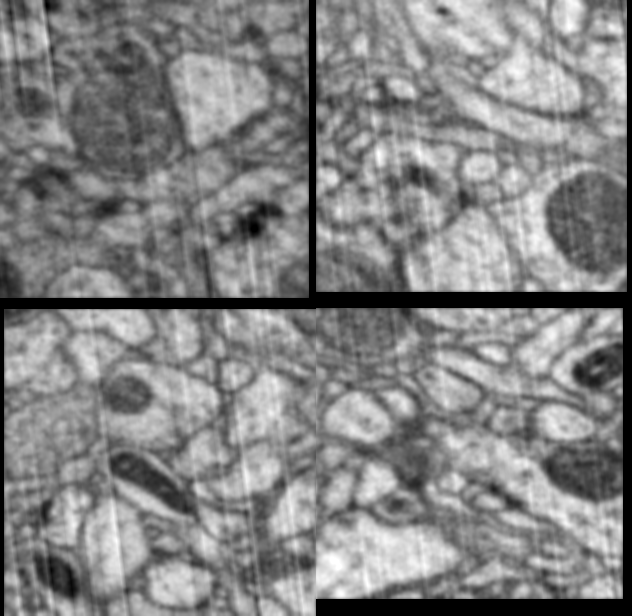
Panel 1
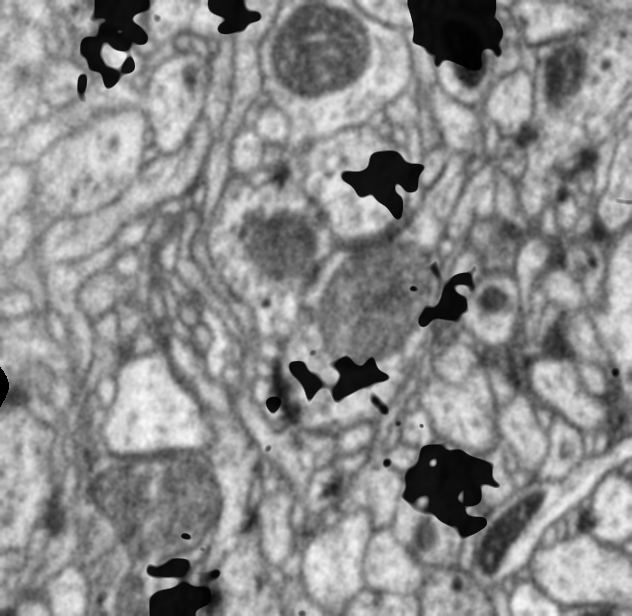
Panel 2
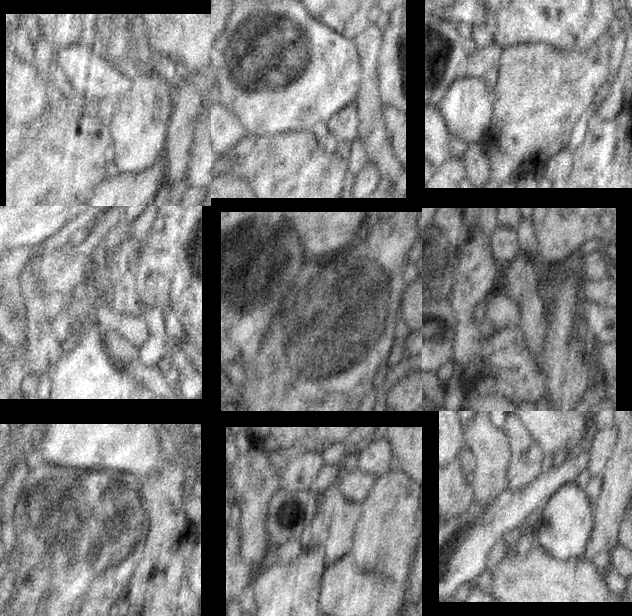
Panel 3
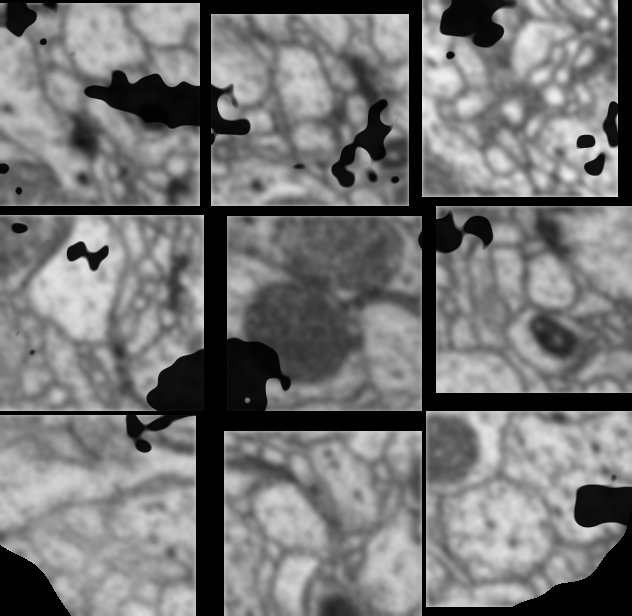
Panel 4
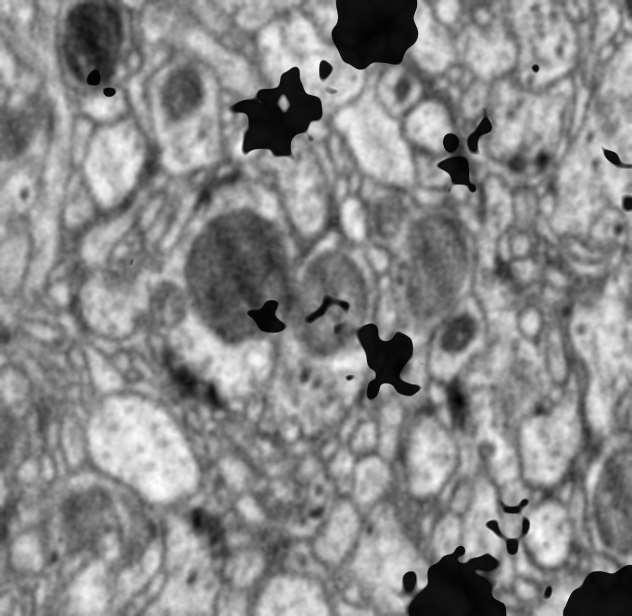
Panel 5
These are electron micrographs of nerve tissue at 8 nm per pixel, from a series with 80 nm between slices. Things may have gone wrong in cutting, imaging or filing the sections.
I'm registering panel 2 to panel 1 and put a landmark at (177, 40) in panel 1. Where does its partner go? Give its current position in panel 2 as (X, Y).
(89, 443)

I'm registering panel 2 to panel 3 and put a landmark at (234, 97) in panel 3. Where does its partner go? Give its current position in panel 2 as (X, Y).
(292, 97)

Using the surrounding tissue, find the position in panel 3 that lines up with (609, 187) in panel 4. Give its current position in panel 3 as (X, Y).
(595, 140)

